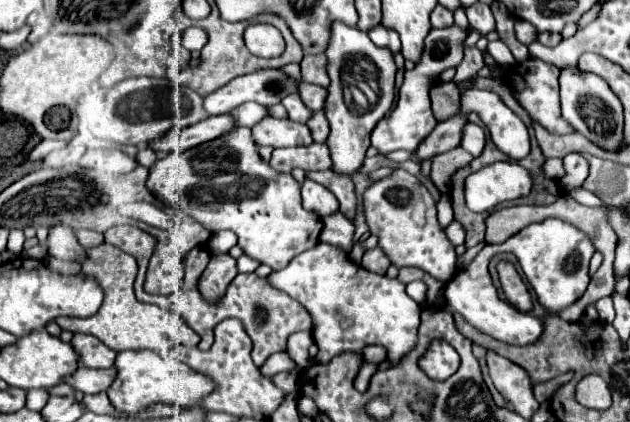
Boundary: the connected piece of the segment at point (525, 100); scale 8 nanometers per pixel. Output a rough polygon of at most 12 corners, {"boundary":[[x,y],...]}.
{"boundary":[[526,59],[504,81],[550,133],[574,129],[560,115],[560,71]]}

